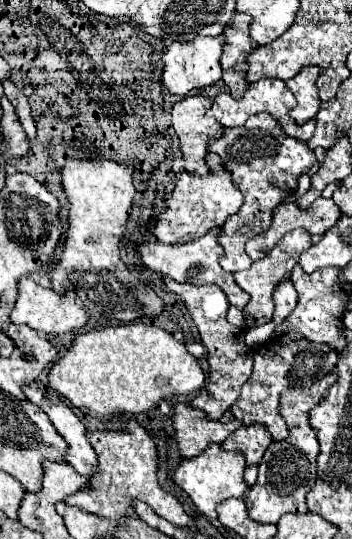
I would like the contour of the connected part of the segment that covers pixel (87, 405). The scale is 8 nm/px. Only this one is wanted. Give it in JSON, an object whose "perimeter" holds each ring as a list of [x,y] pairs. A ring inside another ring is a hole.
{"perimeter":[[[123,325],[75,337],[69,351],[49,371],[49,385],[81,413],[111,421],[123,413],[149,413],[161,399],[201,391],[205,373],[199,361],[171,333],[151,325]]]}

